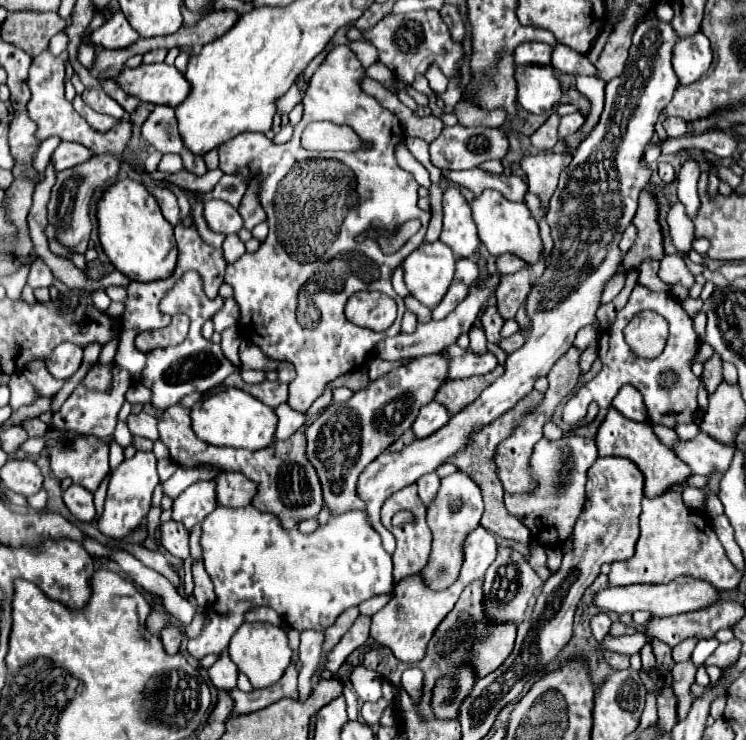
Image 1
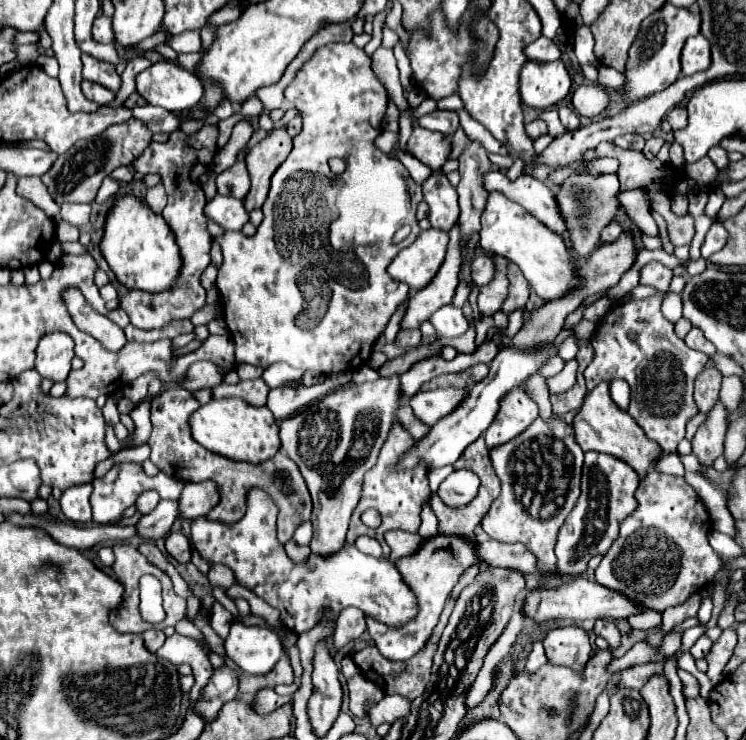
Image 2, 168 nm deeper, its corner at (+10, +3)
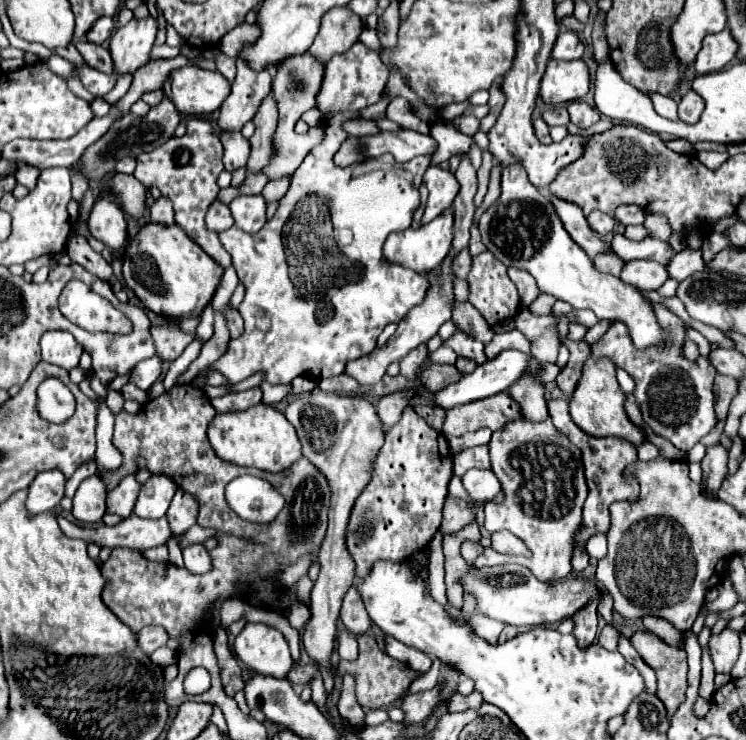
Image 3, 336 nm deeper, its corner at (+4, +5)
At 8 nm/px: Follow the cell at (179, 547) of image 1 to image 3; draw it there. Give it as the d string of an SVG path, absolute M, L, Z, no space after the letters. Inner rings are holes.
M190 544L190 546L182 548L182 554L184 554L184 566L192 574L204 574L212 568L210 556L208 556L208 550L204 548L204 544Z

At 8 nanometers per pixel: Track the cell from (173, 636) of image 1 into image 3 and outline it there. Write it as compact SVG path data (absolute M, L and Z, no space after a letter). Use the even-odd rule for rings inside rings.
M146 626L146 628L142 628L142 632L138 632L138 644L140 644L142 652L148 656L154 650L158 650L160 646L166 646L168 640L170 640L170 636L162 626Z

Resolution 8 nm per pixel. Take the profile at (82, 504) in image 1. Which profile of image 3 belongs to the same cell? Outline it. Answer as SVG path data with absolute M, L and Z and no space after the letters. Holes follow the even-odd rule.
M96 474L82 480L72 502L74 502L72 514L78 522L84 524L100 522L106 512L106 484Z

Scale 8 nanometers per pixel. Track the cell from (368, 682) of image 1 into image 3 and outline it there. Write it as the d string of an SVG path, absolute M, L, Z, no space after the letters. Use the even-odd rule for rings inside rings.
M342 630L338 632L338 654L342 660L356 660L358 656L358 642L356 636Z

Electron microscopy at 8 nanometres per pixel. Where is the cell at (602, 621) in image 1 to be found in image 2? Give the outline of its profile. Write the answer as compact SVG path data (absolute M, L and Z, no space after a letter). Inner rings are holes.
M604 618L596 620L594 632L596 632L596 636L602 636L610 644L612 650L620 646L620 630L616 628L616 624L612 620L604 620Z

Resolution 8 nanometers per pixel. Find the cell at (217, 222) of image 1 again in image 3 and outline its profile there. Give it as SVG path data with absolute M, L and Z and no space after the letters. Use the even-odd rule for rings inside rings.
M238 196L228 208L236 226L248 234L258 232L266 224L266 202L262 196Z

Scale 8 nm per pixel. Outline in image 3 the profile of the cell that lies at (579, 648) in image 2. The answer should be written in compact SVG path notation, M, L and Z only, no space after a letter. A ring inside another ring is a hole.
M590 604L590 608L582 608L582 612L578 612L578 616L572 616L572 620L574 620L572 636L576 638L578 646L586 650L586 646L590 646L596 638L596 624L598 624L596 606Z

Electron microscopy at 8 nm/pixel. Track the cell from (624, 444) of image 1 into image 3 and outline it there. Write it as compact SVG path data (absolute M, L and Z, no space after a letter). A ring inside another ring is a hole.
M590 356L586 360L582 378L572 394L572 400L570 400L570 416L572 416L574 424L580 430L584 430L588 436L594 436L594 438L616 436L616 438L622 438L622 440L634 444L634 446L640 446L646 442L646 434L638 424L634 424L628 418L628 414L624 410L624 402L626 402L626 394L620 392L620 386L616 382L614 364L610 364L610 360L606 360L606 358L594 360Z

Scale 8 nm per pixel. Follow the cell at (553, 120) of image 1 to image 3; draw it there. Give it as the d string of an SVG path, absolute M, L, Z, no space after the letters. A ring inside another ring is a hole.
M542 118L534 120L534 132L536 132L536 136L538 136L538 140L542 144L550 144L552 142L552 138L550 138L550 126Z

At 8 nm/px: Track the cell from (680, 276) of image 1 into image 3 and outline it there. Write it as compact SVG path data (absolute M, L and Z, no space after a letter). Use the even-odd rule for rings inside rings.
M632 260L626 262L626 270L622 270L620 278L642 290L658 290L668 280L668 270L654 260Z

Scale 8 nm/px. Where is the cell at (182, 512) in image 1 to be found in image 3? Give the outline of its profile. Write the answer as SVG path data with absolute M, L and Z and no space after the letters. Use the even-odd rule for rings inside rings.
M130 514L130 518L122 520L118 526L98 526L98 528L80 528L72 522L68 522L62 516L56 516L62 532L68 538L82 538L82 540L92 540L98 546L124 546L124 548L134 548L134 550L144 550L144 548L154 548L160 544L166 544L166 540L172 536L172 530L168 526L168 518L140 518L136 514Z

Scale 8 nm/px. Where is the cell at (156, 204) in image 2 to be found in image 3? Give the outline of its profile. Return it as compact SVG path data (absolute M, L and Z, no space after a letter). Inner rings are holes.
M160 196L158 200L154 200L154 204L150 206L150 216L154 222L174 224L174 210L172 210L170 200L166 196Z

